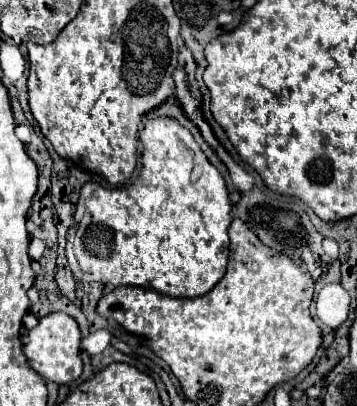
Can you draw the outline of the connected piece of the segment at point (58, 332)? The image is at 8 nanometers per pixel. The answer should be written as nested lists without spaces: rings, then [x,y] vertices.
[[[52,312],[40,318],[38,326],[28,332],[28,344],[24,346],[24,354],[28,364],[44,378],[56,384],[68,384],[82,374],[82,358],[80,358],[80,330],[72,316],[64,312]]]

